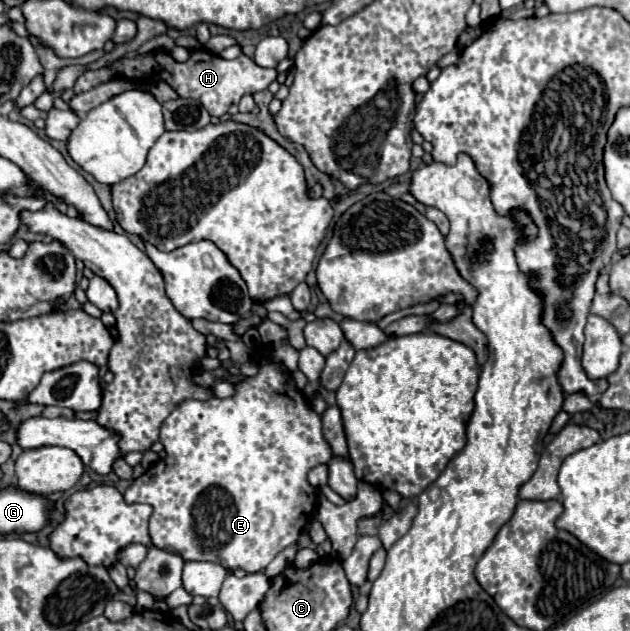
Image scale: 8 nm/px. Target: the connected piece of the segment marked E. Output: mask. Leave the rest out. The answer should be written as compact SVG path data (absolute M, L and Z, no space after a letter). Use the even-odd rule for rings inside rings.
M261 347L257 351L257 363L261 365L261 371L255 377L247 377L243 383L237 383L237 393L233 397L229 397L229 399L217 397L217 399L209 399L209 401L189 399L189 401L183 401L181 405L177 405L177 409L163 421L161 435L159 435L159 441L163 443L167 457L161 459L159 463L155 463L153 467L149 467L139 479L135 479L123 495L127 503L147 503L153 507L153 515L149 519L149 535L153 539L153 545L159 549L165 549L169 553L177 553L185 561L211 561L211 563L223 565L227 571L235 571L235 569L243 569L247 573L265 571L265 567L273 561L273 557L277 553L281 553L285 547L297 543L299 535L303 533L303 529L307 527L307 523L315 511L317 489L309 485L307 473L315 465L327 463L333 455L333 451L329 449L329 443L325 441L323 431L321 431L321 417L307 405L305 395L295 387L287 369L283 365L273 363L271 349Z

